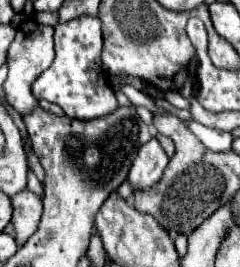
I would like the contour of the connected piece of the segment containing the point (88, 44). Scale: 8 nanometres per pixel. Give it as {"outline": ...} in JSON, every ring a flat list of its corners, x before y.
{"outline":[[80,16,64,24,54,26,56,58,48,70,44,70,32,84,32,94,38,100,48,100,58,104,68,118,94,120,104,118,118,110,118,100,110,84,110,76,104,72,100,62,102,54,102,30,100,20,90,16]]}

